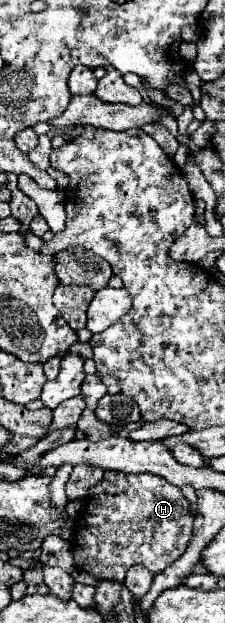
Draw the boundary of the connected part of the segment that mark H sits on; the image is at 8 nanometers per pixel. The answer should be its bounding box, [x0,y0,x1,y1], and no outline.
[71,471,191,581]

